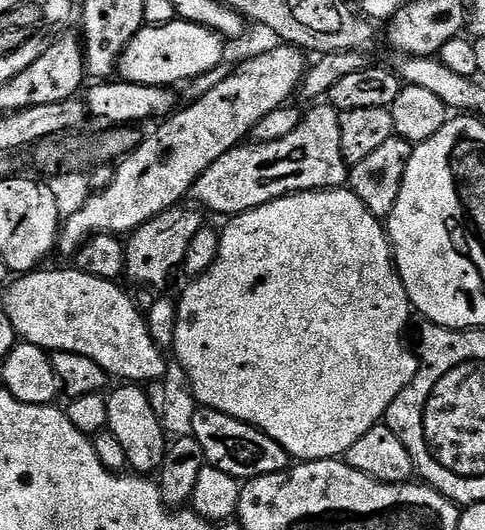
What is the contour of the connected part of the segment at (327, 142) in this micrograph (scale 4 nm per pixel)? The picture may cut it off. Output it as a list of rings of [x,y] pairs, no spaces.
[[[322,105],[311,106],[314,108],[303,114],[300,125],[288,137],[271,143],[250,141],[212,161],[194,183],[193,202],[207,212],[233,217],[298,191],[345,188],[348,165],[340,153],[340,112],[329,105],[318,106]]]

